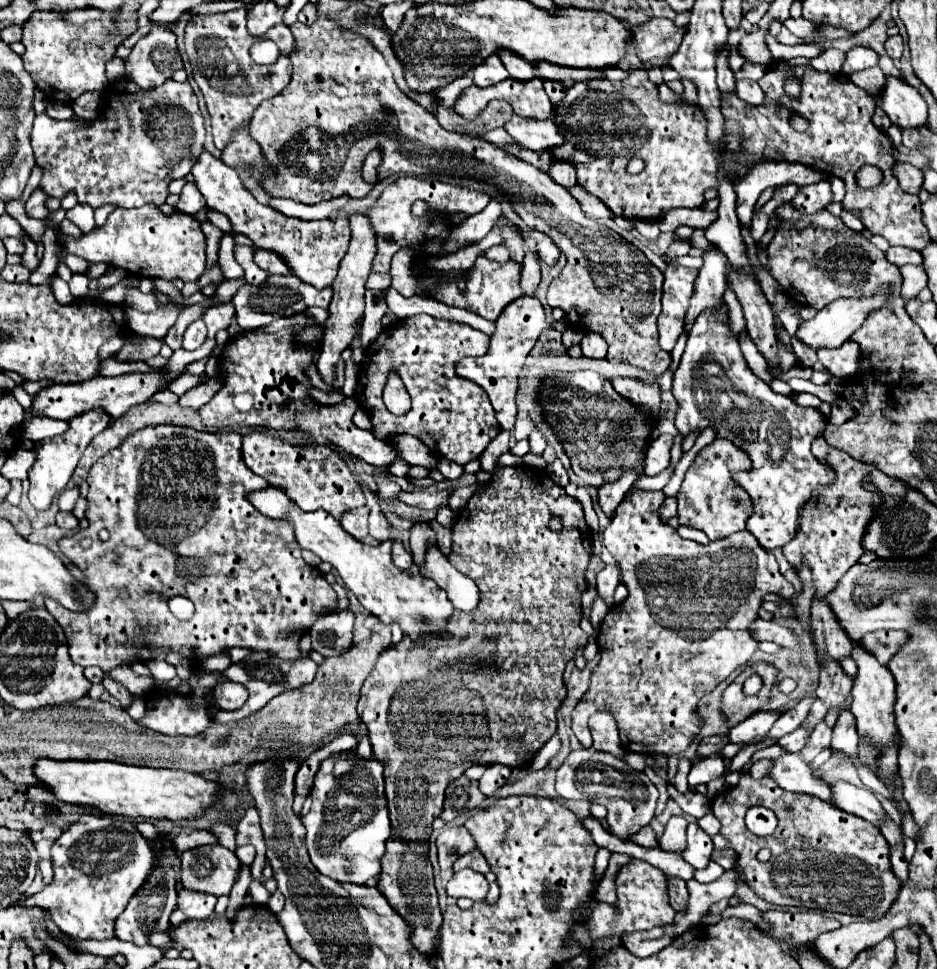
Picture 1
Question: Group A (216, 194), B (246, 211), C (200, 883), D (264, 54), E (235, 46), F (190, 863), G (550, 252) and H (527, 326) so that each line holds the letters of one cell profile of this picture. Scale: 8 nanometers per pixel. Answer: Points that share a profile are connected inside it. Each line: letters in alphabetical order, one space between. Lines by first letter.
A B
C F
D
E
G
H

